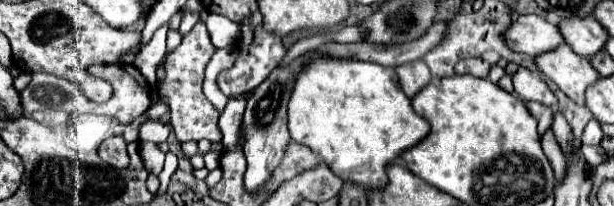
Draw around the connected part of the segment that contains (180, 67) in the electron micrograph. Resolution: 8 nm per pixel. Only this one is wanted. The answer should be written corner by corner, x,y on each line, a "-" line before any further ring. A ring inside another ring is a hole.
199,21
181,41
179,47
175,47
167,59
165,59
165,77
159,85
159,95
163,99
167,99
169,107
171,107
171,127
177,135
177,141
185,143
185,141
221,141
221,129
217,125
219,121
219,113
217,109
211,105
211,101
203,95
201,85
203,85
203,73
205,67
209,63
209,59
213,57
215,47
211,45
207,27
203,21

